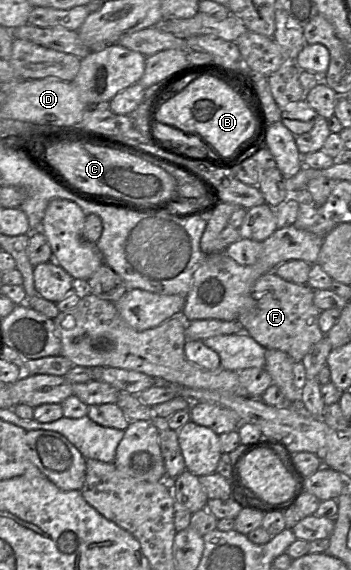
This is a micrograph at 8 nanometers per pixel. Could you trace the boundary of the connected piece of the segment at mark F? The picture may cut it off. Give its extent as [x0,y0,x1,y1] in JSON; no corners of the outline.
[237,272,326,362]

